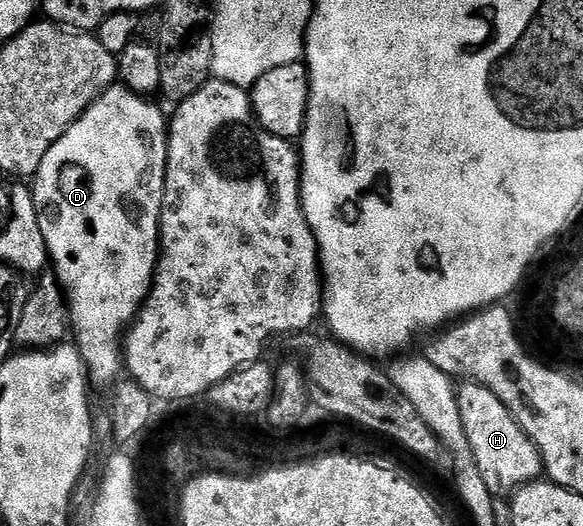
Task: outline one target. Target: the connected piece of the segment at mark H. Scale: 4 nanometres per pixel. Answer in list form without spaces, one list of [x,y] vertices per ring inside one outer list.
[[[473,381],[463,382],[457,388],[457,393],[460,421],[464,421],[468,445],[472,445],[472,453],[476,457],[480,477],[484,477],[484,485],[488,485],[494,496],[509,497],[524,485],[541,480],[544,472],[538,449],[520,429],[512,413],[504,409],[500,397]]]

